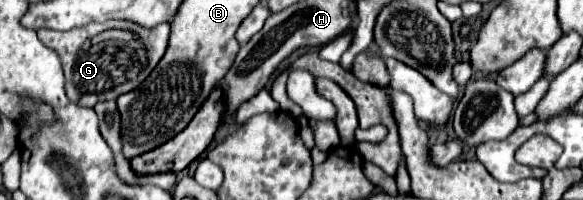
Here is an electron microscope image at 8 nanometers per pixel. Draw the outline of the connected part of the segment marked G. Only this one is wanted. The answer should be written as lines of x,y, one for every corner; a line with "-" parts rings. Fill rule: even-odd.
109,20
103,24
89,24
87,28
73,28
69,32
39,30
37,34
47,48
59,54
67,78
65,92
69,92
71,102
91,108
97,102
115,100
121,94
135,90
151,74
151,70
157,66
157,62
167,50
169,24
161,24
155,26
153,30
145,30
131,22
-
109,30
127,30
131,32
131,40
125,42
121,38
111,38
111,40
101,40
101,44
87,44
97,34
107,34

